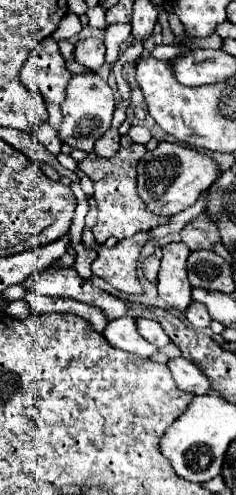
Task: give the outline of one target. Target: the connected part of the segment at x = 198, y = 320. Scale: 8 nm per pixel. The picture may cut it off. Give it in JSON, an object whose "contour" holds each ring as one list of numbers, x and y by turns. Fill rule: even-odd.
{"contour":[[192,301,186,309,186,319,194,325,194,327,208,327,210,325,210,315,208,309,204,309,204,305,200,305,198,301]]}

